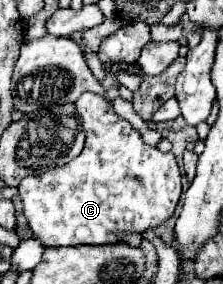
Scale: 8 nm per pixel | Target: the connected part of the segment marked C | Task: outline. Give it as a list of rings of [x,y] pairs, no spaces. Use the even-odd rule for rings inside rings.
[[[83,94],[75,106],[87,132],[83,152],[59,170],[23,178],[19,186],[35,238],[43,246],[115,244],[119,232],[145,232],[169,220],[181,196],[181,172],[173,152],[147,146],[141,134],[115,114],[113,104],[97,94]]]

